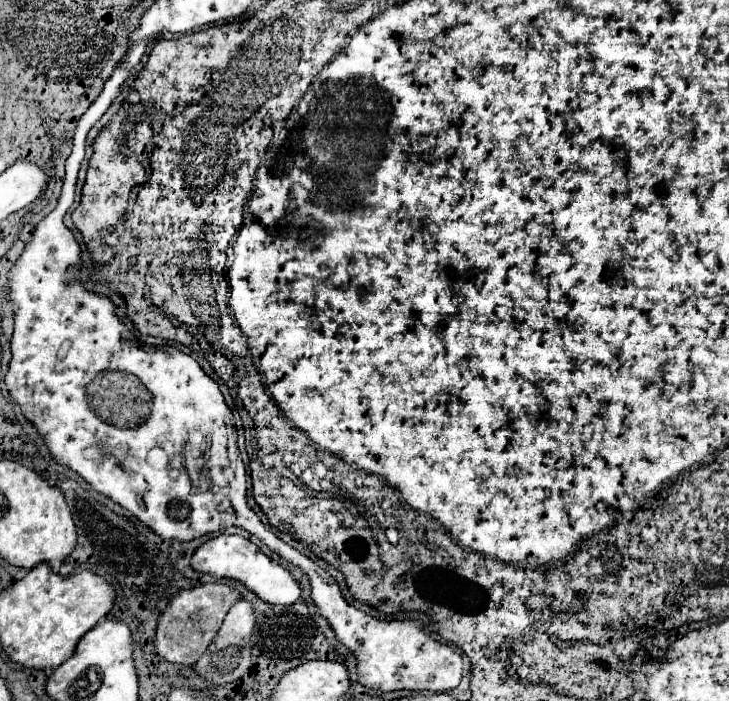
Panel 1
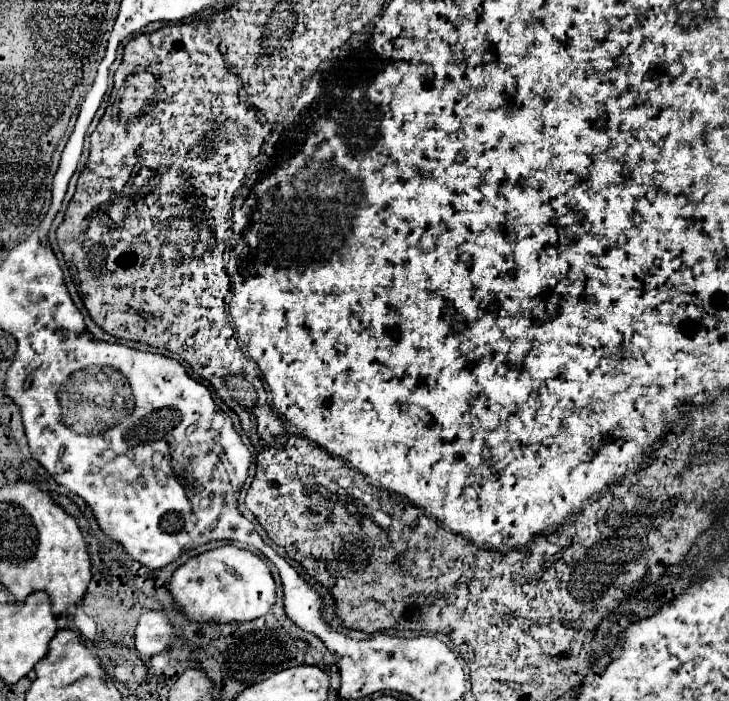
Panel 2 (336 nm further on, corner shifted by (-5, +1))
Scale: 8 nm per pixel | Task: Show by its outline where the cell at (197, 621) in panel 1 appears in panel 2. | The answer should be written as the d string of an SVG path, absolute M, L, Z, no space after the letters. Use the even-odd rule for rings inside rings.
M145 612L135 630L135 648L139 654L151 658L159 652L163 652L167 646L171 646L171 640L175 636L175 628L169 624L167 614L161 612Z

